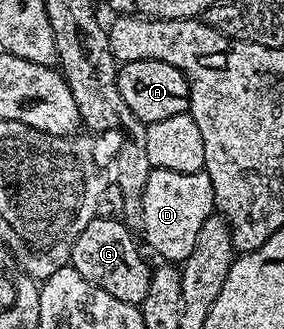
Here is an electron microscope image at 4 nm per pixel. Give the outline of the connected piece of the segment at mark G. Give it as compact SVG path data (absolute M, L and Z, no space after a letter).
M93 219L78 238L75 239L71 266L95 286L115 294L119 302L138 306L147 298L147 286L151 286L151 264L141 257L133 236L129 233L130 225L120 219Z

